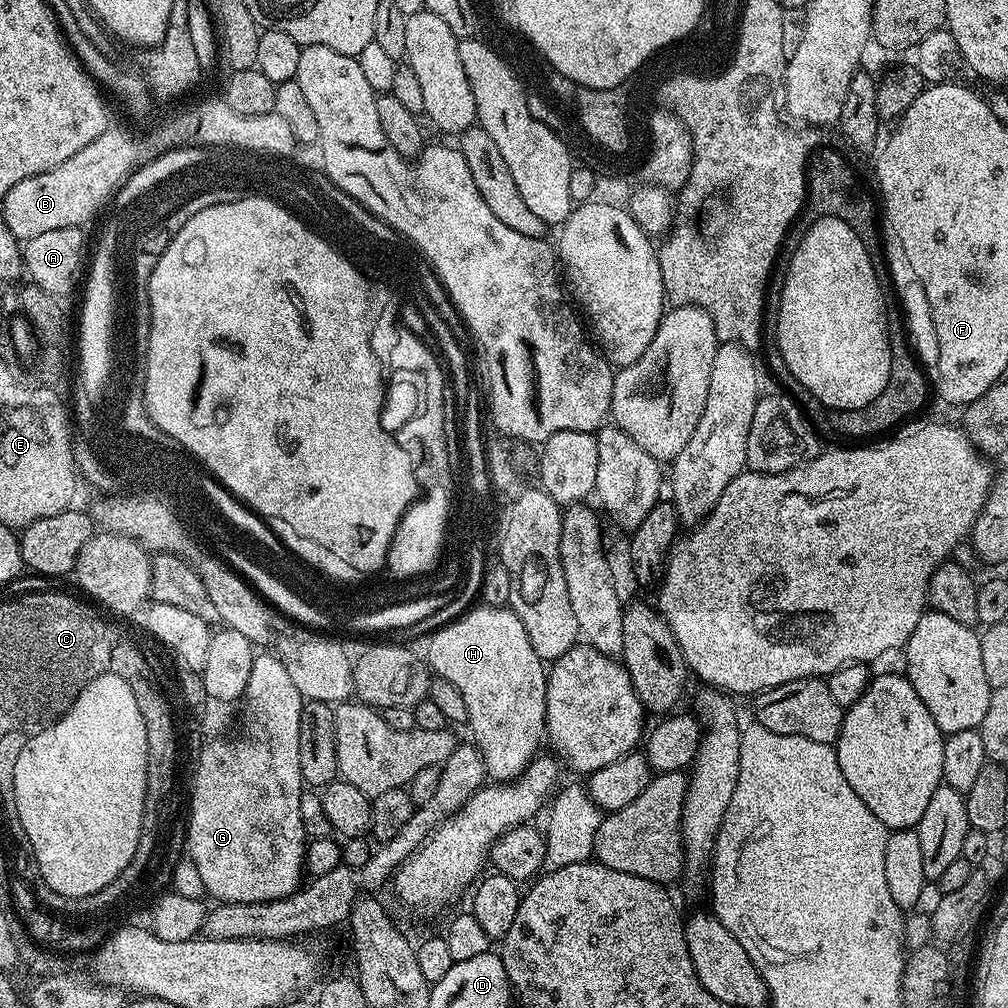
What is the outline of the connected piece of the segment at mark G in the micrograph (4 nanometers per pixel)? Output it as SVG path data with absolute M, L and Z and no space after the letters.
M257 655L254 666L250 670L250 682L246 682L246 690L244 691L242 697L242 705L244 704L244 719L240 724L242 728L242 739L241 740L232 740L231 742L218 742L212 741L209 747L209 752L206 753L205 757L201 759L199 768L200 776L198 782L200 788L195 788L194 790L194 815L192 816L192 846L189 848L189 854L187 859L190 859L194 862L194 866L198 866L198 874L202 878L202 886L204 887L205 893L209 897L213 896L213 901L222 903L222 904L233 904L234 902L266 902L269 904L272 900L281 900L287 896L293 896L296 891L301 887L302 881L306 876L306 865L304 863L304 853L306 851L306 837L304 834L304 827L302 826L302 814L298 814L298 802L300 801L301 792L305 791L306 785L304 779L300 777L300 763L298 762L298 730L300 729L300 723L302 722L302 710L304 709L306 700L300 695L300 692L296 686L294 686L293 679L290 678L290 674L286 672L286 666L283 665L283 662L280 660L277 655Z

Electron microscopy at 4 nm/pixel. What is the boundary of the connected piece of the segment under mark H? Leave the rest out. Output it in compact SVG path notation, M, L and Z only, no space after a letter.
M507 606L503 608L479 607L473 607L451 623L445 624L443 628L439 628L431 633L430 639L427 641L429 644L426 663L428 668L436 676L446 678L446 682L452 683L461 692L462 698L466 702L466 714L468 715L466 728L467 731L472 731L472 736L470 736L471 743L475 744L477 750L482 754L485 773L497 781L504 782L509 778L519 777L520 773L527 770L534 757L541 751L540 740L542 744L546 736L543 720L546 718L546 686L548 685L548 674L545 661L541 660L538 654L534 654L534 646L530 646L530 638L526 638L526 626L522 626L522 622L518 622L518 618L512 613L511 608Z

